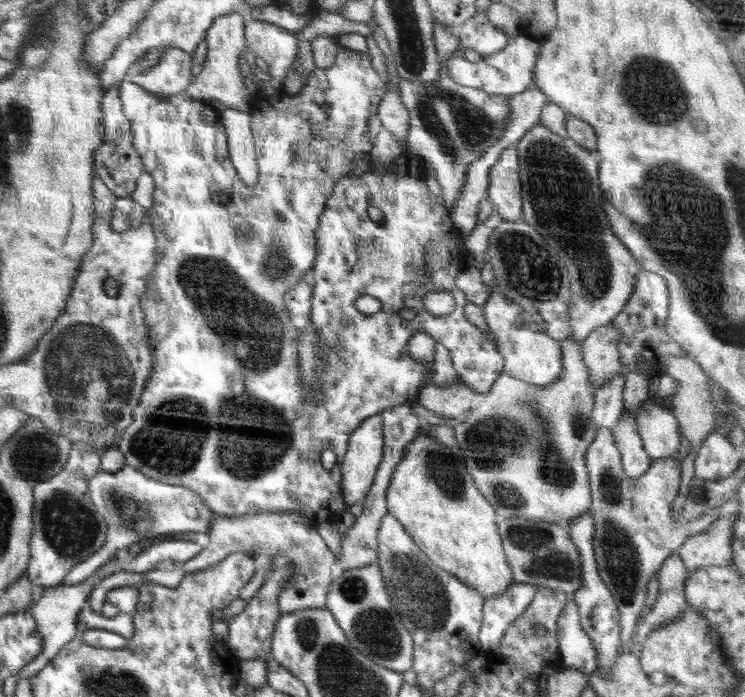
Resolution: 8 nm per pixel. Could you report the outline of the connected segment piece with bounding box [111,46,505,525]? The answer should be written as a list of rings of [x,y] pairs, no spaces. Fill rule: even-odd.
[[[338,46],[337,55],[332,66],[321,69],[314,67],[300,92],[295,95],[288,95],[283,88],[277,94],[269,96],[260,88],[254,97],[250,97],[250,103],[254,110],[251,112],[251,133],[255,144],[255,157],[258,165],[257,182],[254,186],[244,185],[236,176],[235,169],[231,163],[228,147],[227,134],[223,127],[220,111],[215,109],[211,103],[191,97],[187,91],[176,93],[167,99],[155,97],[153,92],[143,89],[128,79],[122,80],[120,89],[120,100],[126,118],[130,121],[132,131],[132,146],[141,156],[145,172],[152,175],[155,183],[153,192],[153,205],[148,210],[136,204],[130,197],[117,197],[113,204],[111,227],[115,231],[128,230],[140,226],[143,222],[152,225],[157,242],[155,250],[155,269],[147,280],[146,292],[141,297],[141,305],[145,312],[147,329],[149,332],[149,343],[152,351],[153,371],[146,383],[144,392],[140,397],[138,406],[133,413],[133,422],[125,429],[118,440],[117,449],[125,457],[125,464],[133,466],[142,474],[154,480],[165,482],[174,486],[185,486],[199,494],[199,497],[206,503],[206,506],[216,515],[226,517],[242,517],[248,514],[294,512],[304,518],[308,518],[315,524],[329,522],[332,514],[350,512],[352,506],[345,501],[341,486],[343,483],[341,473],[341,460],[347,452],[350,434],[361,425],[366,418],[374,414],[380,414],[394,406],[407,403],[415,403],[424,380],[431,380],[428,376],[429,368],[421,365],[410,356],[407,347],[410,337],[414,333],[425,332],[430,334],[437,343],[447,348],[450,362],[458,374],[458,379],[466,386],[478,392],[481,396],[492,390],[492,384],[496,382],[500,374],[504,374],[504,359],[498,354],[493,334],[483,332],[477,326],[466,320],[463,308],[469,300],[466,295],[456,286],[457,274],[462,274],[470,268],[480,272],[478,280],[464,282],[464,284],[480,284],[481,268],[484,261],[474,262],[474,256],[466,250],[465,246],[457,243],[458,229],[450,219],[443,202],[443,197],[433,196],[427,190],[426,180],[429,168],[422,165],[422,160],[411,152],[402,153],[397,157],[391,166],[391,172],[380,174],[375,168],[363,172],[358,177],[348,177],[347,174],[354,166],[355,158],[360,153],[370,151],[373,139],[369,135],[368,121],[370,116],[378,112],[379,102],[387,92],[383,78],[378,75],[371,65],[371,57],[367,53],[361,53],[354,49]],[[374,206],[382,211],[383,219],[374,222],[368,217],[368,208]],[[424,269],[428,269],[429,277],[425,277]],[[305,274],[310,274],[313,281],[313,293],[311,300],[310,321],[315,328],[315,337],[321,338],[321,354],[319,357],[323,362],[323,372],[320,380],[316,383],[316,389],[312,391],[312,397],[304,397],[302,393],[302,379],[299,372],[299,329],[293,325],[288,309],[284,302],[284,295],[295,288]],[[448,290],[454,296],[455,308],[448,315],[434,316],[426,311],[422,304],[422,298],[432,291]],[[370,294],[378,298],[382,303],[380,311],[372,315],[360,313],[354,306],[355,300]],[[403,308],[411,308],[415,315],[411,319],[400,320],[399,312]],[[325,450],[330,450],[336,455],[336,462],[332,468],[324,468],[320,457]]]

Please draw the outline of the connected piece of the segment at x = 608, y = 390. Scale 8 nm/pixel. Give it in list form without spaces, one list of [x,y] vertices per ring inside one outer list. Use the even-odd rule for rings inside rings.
[[[623,373],[616,374],[608,384],[604,384],[600,390],[594,393],[594,407],[592,410],[592,422],[600,427],[612,429],[618,423],[624,412],[623,389],[625,381]]]

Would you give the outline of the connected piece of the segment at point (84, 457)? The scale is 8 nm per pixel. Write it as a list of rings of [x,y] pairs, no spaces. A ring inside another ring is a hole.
[[[77,441],[71,444],[70,455],[63,469],[35,486],[36,509],[32,512],[33,531],[29,544],[31,555],[25,570],[34,586],[60,586],[75,564],[88,558],[104,544],[106,522],[88,492],[89,480],[100,470],[101,455],[98,449]]]

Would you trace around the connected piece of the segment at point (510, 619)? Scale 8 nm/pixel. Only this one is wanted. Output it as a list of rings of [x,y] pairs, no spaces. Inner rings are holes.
[[[514,583],[501,593],[488,597],[483,604],[483,619],[479,630],[481,651],[491,655],[498,649],[504,633],[532,602],[537,587]]]

